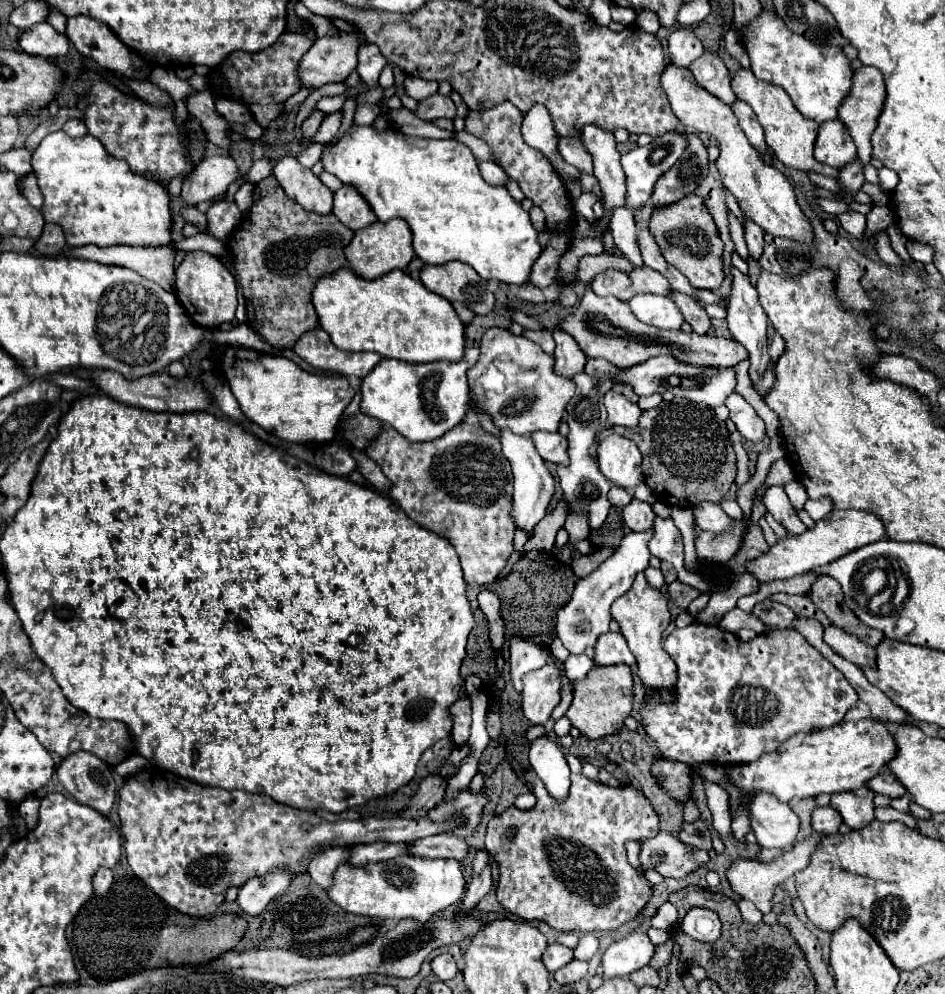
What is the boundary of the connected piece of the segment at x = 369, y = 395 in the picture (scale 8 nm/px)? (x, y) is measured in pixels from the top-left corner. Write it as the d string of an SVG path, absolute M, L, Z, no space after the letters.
M474 346L474 348L466 348L466 354L460 362L440 360L436 364L400 364L398 360L380 360L380 364L376 368L372 368L372 372L368 376L362 378L360 410L366 416L376 418L384 426L394 428L396 432L400 432L410 442L434 440L434 438L442 436L444 432L448 432L450 428L454 428L456 424L460 424L462 418L466 416L468 402L470 402L466 370L470 370L478 358L480 358L480 348Z

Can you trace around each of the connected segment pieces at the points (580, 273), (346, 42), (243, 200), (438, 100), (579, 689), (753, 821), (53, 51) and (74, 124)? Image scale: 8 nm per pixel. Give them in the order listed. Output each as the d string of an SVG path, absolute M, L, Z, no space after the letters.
M600 254L600 256L582 256L576 276L572 280L576 282L590 282L596 274L606 271L606 268L614 268L622 272L631 272L634 265L624 257Z
M354 34L316 38L310 50L298 62L302 88L318 90L330 82L342 82L356 68L358 40Z
M246 182L240 186L234 196L234 201L238 205L238 208L242 212L243 217L248 214L248 208L252 207L253 204L253 191L254 185Z
M432 94L430 98L420 102L420 108L416 110L416 116L422 120L434 120L434 118L454 118L456 106L448 96Z
M594 666L586 678L574 682L574 700L566 712L566 718L590 740L600 740L618 732L624 726L624 718L632 710L632 672L628 666Z
M760 792L750 804L750 826L762 848L788 850L798 834L798 816L776 796Z
M48 22L34 24L32 28L24 30L22 36L18 38L18 46L26 54L34 56L44 56L44 58L54 58L54 56L64 56L68 52L68 38L60 32L56 32Z
M68 120L68 122L62 126L62 130L64 130L68 136L72 136L72 138L88 134L88 130L86 130L86 126L84 126L82 120Z

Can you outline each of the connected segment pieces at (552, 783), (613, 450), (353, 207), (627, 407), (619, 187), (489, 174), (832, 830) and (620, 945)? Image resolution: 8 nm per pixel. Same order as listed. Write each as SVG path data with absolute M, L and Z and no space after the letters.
M544 736L536 738L530 748L530 764L548 794L556 802L564 802L570 794L570 768L562 748Z
M610 434L598 444L600 472L614 484L626 490L636 488L642 482L642 456L636 444L624 436Z
M342 186L338 192L334 192L334 210L332 214L346 224L346 228L352 228L354 232L360 228L368 228L368 224L376 222L376 216L368 202L352 188Z
M616 390L606 392L604 396L604 406L608 410L608 422L610 424L620 424L620 426L636 426L638 418L642 414L642 410L632 404L630 400L626 400L622 394L618 394Z
M586 124L582 140L594 158L594 176L598 178L604 194L604 208L612 210L616 206L624 206L626 186L614 134L604 132L604 128L596 128L596 124Z
M492 160L480 162L480 174L482 174L482 178L484 178L488 184L492 184L492 186L506 186L506 184L508 184L506 172L504 172L496 162L492 162Z
M824 806L824 808L816 808L812 812L812 828L816 834L820 836L826 836L826 834L836 834L838 828L842 824L842 818L840 814L830 808L830 806Z
M632 932L622 940L616 940L608 946L602 956L602 978L616 978L628 976L638 968L648 966L654 954L654 944L650 942L648 934Z

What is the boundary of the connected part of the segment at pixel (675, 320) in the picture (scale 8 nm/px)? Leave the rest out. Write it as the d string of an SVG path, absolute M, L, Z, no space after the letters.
M640 294L634 296L628 304L640 322L656 326L660 330L680 330L684 322L680 310L666 296Z

